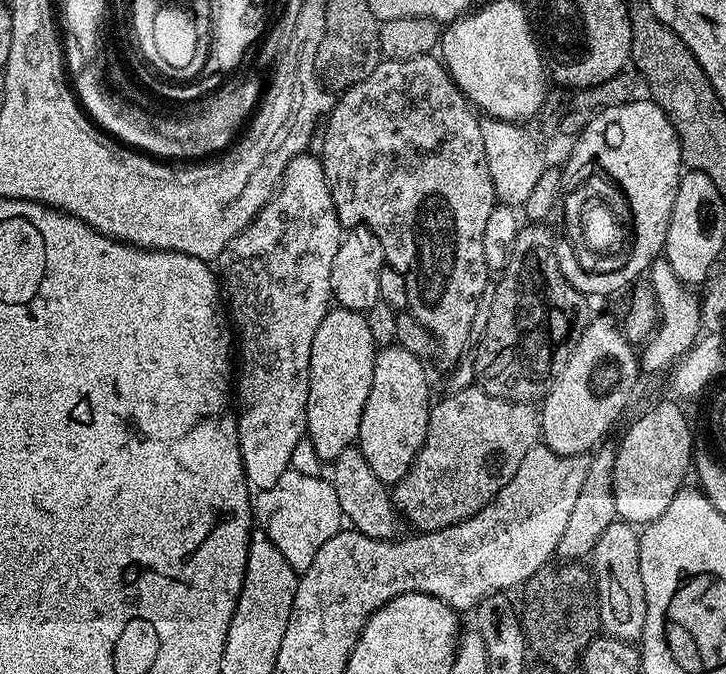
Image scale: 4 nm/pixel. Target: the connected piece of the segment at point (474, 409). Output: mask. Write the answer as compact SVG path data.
M471 386L472 388L464 388L461 392L452 392L445 400L440 400L431 405L428 413L428 429L426 430L426 438L422 442L422 446L418 450L418 454L414 458L414 462L410 466L410 470L396 483L391 489L392 500L396 503L396 510L400 513L405 521L408 520L413 524L417 533L421 532L437 532L444 527L449 527L454 523L460 523L464 519L478 514L480 510L487 506L489 502L498 494L500 490L514 476L514 472L518 470L518 466L522 463L522 458L527 451L538 444L541 439L540 435L540 418L537 409L531 403L521 402L519 400L503 400L497 396L487 396L484 389L479 386Z

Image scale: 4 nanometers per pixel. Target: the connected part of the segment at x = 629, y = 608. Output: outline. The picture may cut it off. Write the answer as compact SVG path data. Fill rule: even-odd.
M615 519L602 533L590 557L594 573L597 597L600 599L600 626L607 635L619 640L639 641L644 634L646 622L646 590L642 586L640 569L640 532L622 519Z

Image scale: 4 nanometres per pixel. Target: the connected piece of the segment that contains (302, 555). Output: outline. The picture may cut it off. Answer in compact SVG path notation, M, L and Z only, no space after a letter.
M289 470L274 482L274 486L261 488L254 496L254 520L259 531L264 532L282 553L282 558L290 563L292 569L298 574L305 572L322 545L334 534L342 530L342 517L338 506L338 494L334 494L334 486L331 479L323 475L311 476L310 474L298 474Z

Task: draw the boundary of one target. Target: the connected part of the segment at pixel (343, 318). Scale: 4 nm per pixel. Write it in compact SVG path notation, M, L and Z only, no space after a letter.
M339 306L333 307L322 318L322 326L318 326L318 334L314 334L314 346L310 346L310 374L308 375L308 431L306 438L314 442L314 450L318 450L318 458L322 462L331 462L342 454L342 450L353 447L360 435L360 419L366 406L366 398L370 398L370 382L374 382L374 366L378 345L374 342L374 334L370 334L364 312L356 312Z

